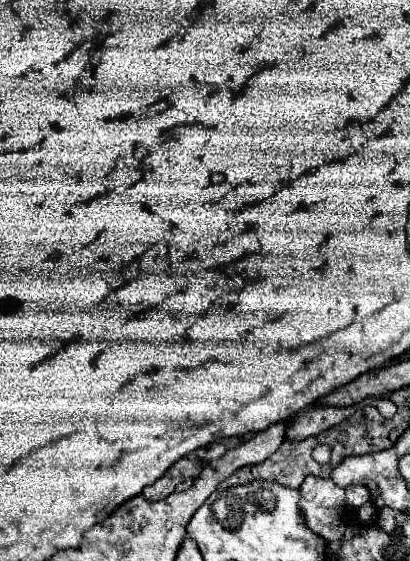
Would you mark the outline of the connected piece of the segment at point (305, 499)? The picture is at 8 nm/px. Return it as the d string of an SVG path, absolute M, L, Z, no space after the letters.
M308 476L300 486L300 514L306 526L326 542L340 540L346 530L344 490L330 478Z

